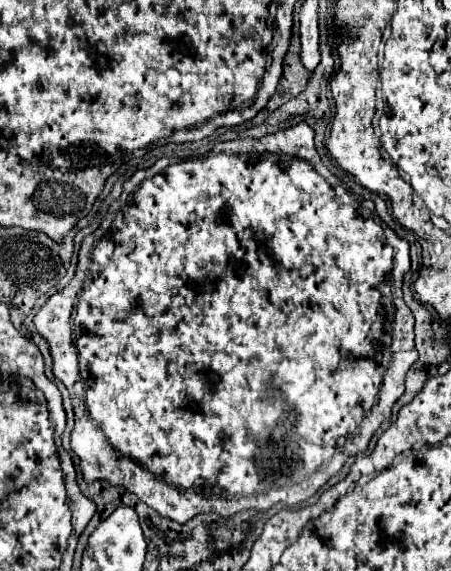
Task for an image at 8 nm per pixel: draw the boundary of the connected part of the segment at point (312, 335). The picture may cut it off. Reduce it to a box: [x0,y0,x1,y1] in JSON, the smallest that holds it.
[35,123,417,523]

